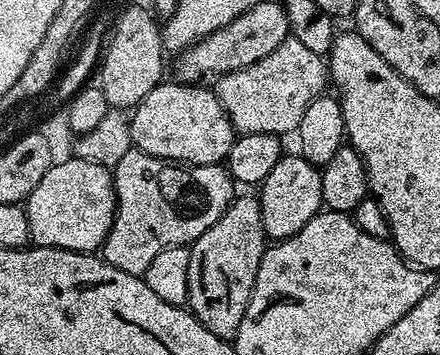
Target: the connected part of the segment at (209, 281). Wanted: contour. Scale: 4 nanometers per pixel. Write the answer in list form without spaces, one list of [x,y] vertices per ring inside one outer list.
[[[254,194],[235,195],[217,222],[189,245],[188,308],[205,328],[212,330],[212,334],[232,338],[240,330],[267,247],[264,218],[258,197]]]

